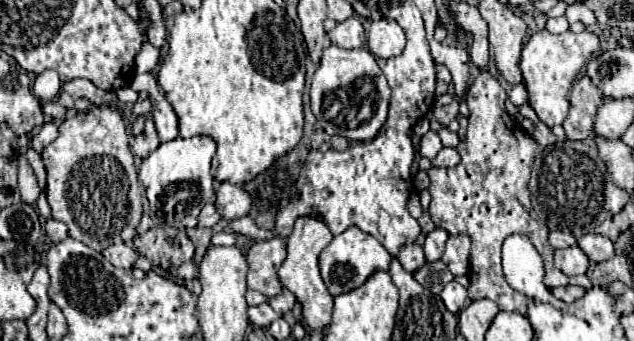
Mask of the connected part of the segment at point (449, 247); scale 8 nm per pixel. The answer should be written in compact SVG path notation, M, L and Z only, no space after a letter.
M450 236L446 242L446 250L442 254L442 262L454 276L468 274L470 260L470 238L468 236Z

